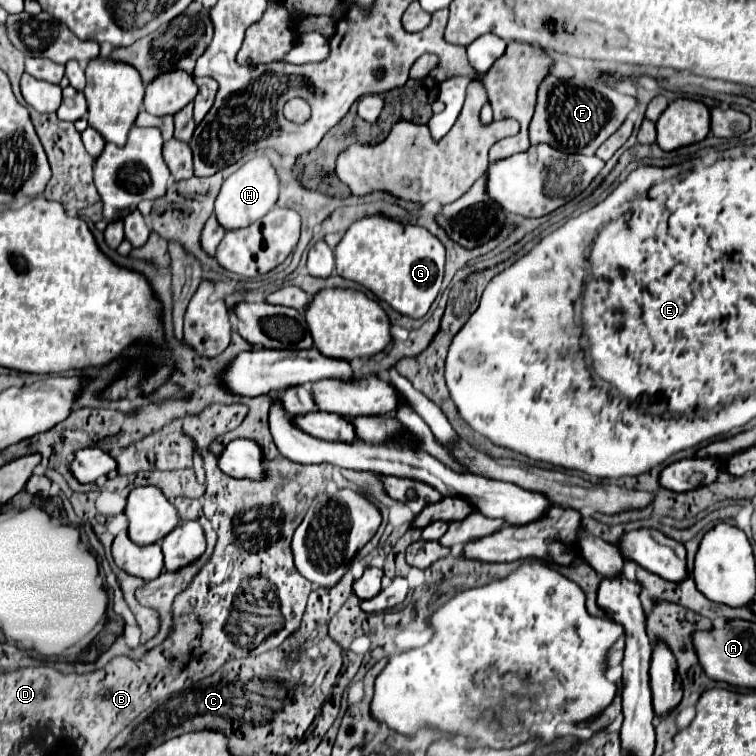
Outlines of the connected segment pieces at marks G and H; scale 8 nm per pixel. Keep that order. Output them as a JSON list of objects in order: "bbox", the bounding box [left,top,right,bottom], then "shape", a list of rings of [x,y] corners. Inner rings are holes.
[{"bbox":[307,214,445,318],"shape":[[[383,214],[363,216],[349,226],[341,242],[333,250],[319,240],[307,256],[311,276],[329,276],[337,266],[337,274],[369,288],[377,299],[387,302],[399,314],[423,318],[439,294],[445,272],[445,248],[437,236],[423,226],[401,224]],[[415,242],[415,244],[413,244]]]},{"bbox":[215,156,281,230],"shape":[[[267,156],[251,158],[237,172],[233,172],[221,186],[221,192],[215,200],[215,214],[217,214],[219,224],[225,230],[237,230],[237,228],[245,228],[253,224],[277,204],[279,188],[281,188],[281,182],[279,182],[277,170],[273,168],[271,160]]]}]

